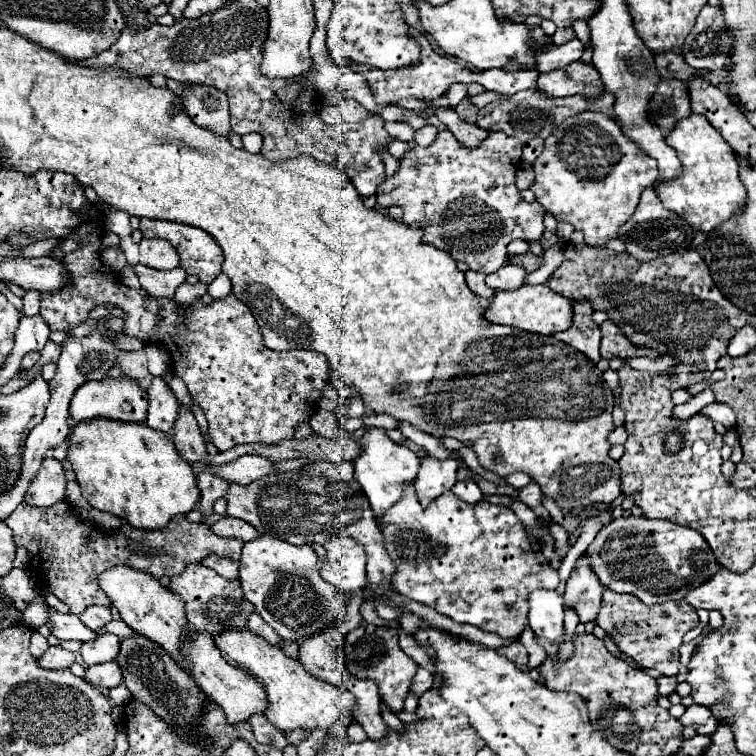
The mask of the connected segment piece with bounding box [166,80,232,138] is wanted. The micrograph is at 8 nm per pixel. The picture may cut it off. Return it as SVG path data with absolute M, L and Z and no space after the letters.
M166 82L166 88L174 94L180 94L186 104L186 112L190 114L192 122L212 130L216 136L230 138L230 114L228 114L228 100L226 94L214 86L190 86L182 82Z

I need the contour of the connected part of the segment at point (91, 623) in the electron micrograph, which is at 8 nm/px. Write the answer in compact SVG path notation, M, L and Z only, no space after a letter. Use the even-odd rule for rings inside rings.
M90 606L80 614L80 620L90 628L90 630L100 630L102 626L106 626L112 620L110 608L106 606Z

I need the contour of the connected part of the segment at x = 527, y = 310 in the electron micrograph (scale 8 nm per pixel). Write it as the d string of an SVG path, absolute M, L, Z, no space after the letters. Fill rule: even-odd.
M524 284L514 292L498 290L484 316L492 324L506 324L506 326L514 326L514 328L520 328L526 332L536 332L536 334L548 336L548 334L568 330L574 314L572 314L572 302L568 298L552 292L546 284L540 284L540 286Z

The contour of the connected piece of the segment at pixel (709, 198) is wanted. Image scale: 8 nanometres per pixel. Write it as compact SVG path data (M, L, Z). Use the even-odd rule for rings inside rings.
M690 114L688 120L678 122L666 134L668 146L672 146L680 158L682 172L668 182L656 182L654 190L662 204L690 222L694 230L710 232L720 222L728 220L746 200L746 188L738 178L738 158L730 144L702 114Z

